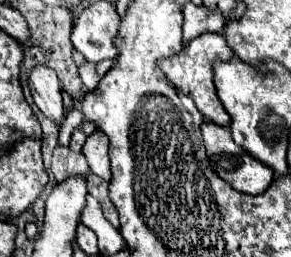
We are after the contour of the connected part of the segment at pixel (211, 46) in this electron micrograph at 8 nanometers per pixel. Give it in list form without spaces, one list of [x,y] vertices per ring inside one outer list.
[[[204,33],[204,35],[198,35],[194,41],[190,41],[188,45],[184,45],[178,55],[162,59],[158,65],[164,71],[164,75],[184,95],[188,95],[196,103],[196,107],[204,115],[204,119],[208,119],[208,121],[212,121],[216,125],[222,125],[222,127],[230,127],[232,117],[226,113],[224,105],[220,103],[218,95],[216,95],[216,87],[214,87],[214,61],[232,61],[232,59],[234,59],[234,51],[228,47],[224,35]]]

